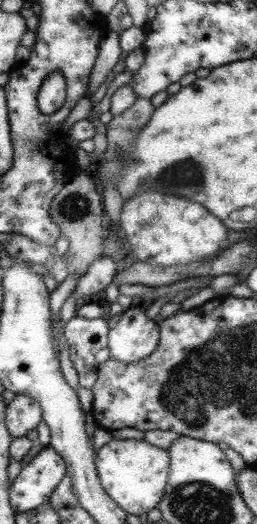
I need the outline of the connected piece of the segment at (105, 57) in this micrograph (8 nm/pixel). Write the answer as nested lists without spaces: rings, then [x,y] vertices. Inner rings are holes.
[[[108,31],[106,36],[98,45],[98,55],[92,71],[90,71],[87,92],[84,97],[90,98],[97,91],[98,87],[104,82],[106,74],[112,70],[112,66],[118,62],[122,54],[118,44],[119,32]]]

